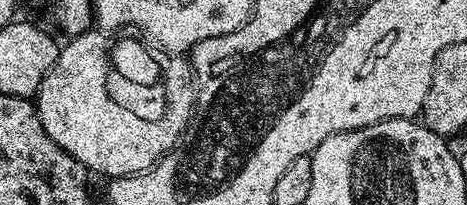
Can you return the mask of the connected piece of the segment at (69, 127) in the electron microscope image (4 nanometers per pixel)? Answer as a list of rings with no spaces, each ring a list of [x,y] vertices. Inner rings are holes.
[[[88,29],[81,35],[74,36],[67,44],[64,42],[59,49],[59,56],[57,61],[53,65],[53,69],[49,69],[49,73],[41,81],[39,86],[38,95],[34,96],[33,102],[35,109],[39,113],[39,120],[41,125],[45,129],[45,133],[49,133],[49,137],[54,143],[57,144],[65,153],[69,153],[77,161],[81,161],[81,165],[86,167],[88,172],[94,173],[95,171],[99,175],[107,175],[111,179],[116,179],[122,175],[139,175],[143,171],[149,170],[149,168],[155,166],[159,162],[160,157],[167,151],[170,151],[179,141],[179,136],[183,134],[185,130],[184,116],[175,115],[173,99],[165,99],[165,83],[159,85],[157,89],[151,89],[151,91],[145,91],[145,87],[141,85],[131,85],[129,81],[125,81],[125,75],[113,67],[113,63],[107,59],[105,55],[105,37],[108,32],[103,29]]]

